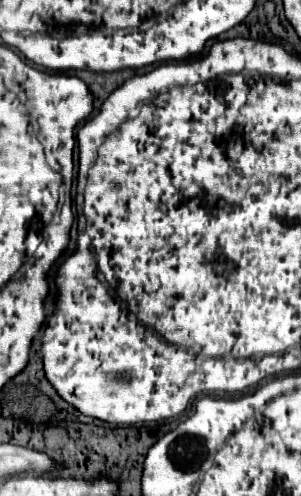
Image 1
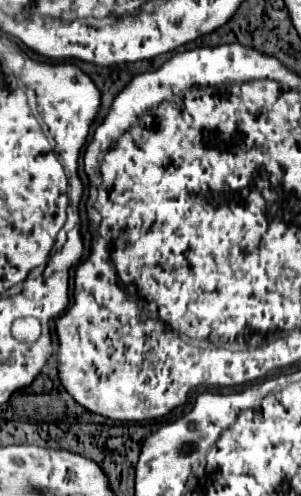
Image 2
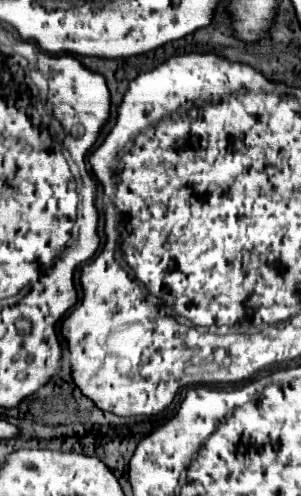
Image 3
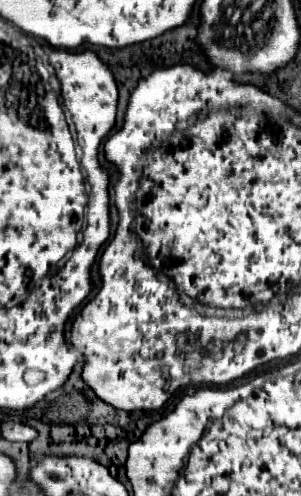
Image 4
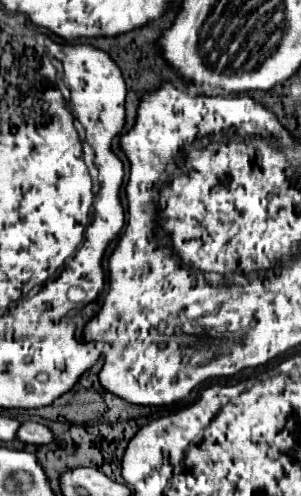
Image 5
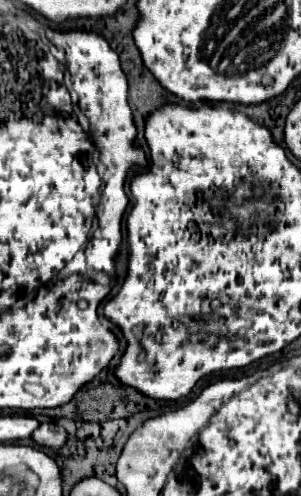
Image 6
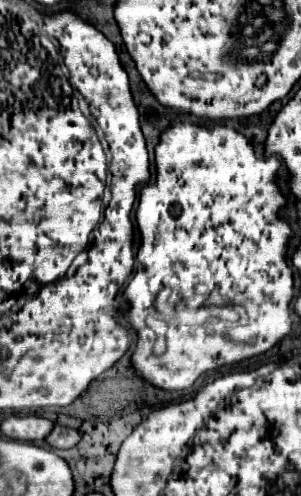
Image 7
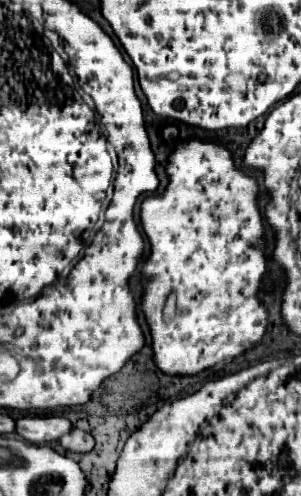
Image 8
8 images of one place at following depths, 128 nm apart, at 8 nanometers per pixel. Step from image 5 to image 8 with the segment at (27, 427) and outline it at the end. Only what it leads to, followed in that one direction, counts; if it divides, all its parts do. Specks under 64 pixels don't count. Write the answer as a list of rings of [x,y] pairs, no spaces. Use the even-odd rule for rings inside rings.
[[[72,428],[68,434],[60,438],[60,444],[70,452],[90,452],[94,448],[94,438],[78,428]]]

